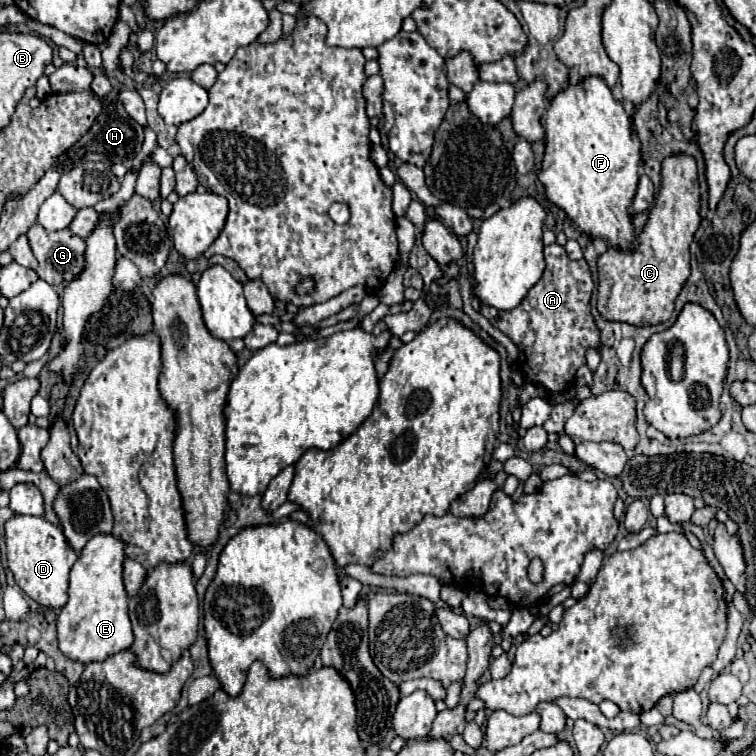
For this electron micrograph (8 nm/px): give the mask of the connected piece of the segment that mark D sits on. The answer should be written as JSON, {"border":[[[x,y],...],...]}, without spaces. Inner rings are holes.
{"border":[[[16,514],[12,520],[6,522],[6,548],[8,566],[14,574],[16,584],[38,604],[48,608],[62,608],[68,600],[68,572],[78,560],[78,554],[66,542],[62,530],[46,518]]]}

